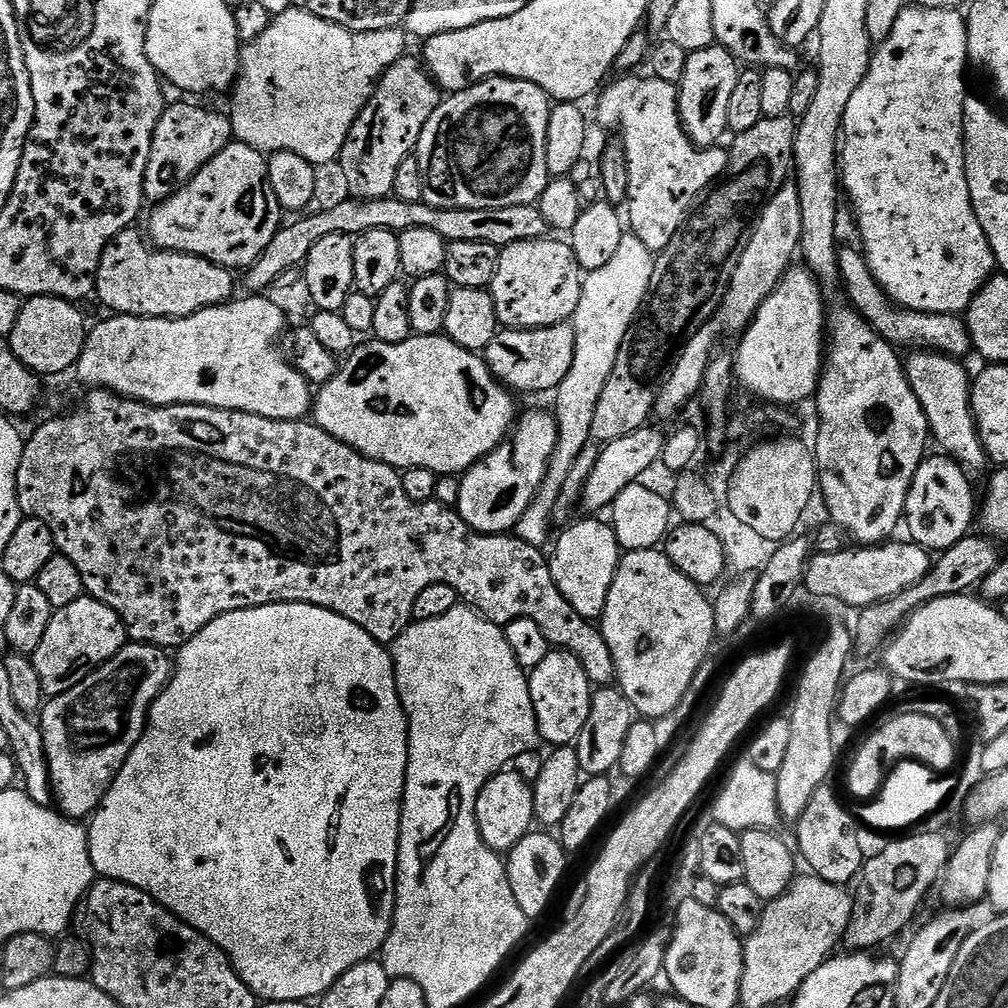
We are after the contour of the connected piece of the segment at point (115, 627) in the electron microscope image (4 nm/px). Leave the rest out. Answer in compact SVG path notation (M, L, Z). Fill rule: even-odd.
M87 594L78 602L70 602L70 606L55 609L50 626L46 626L46 635L38 642L38 650L30 656L45 697L61 696L78 686L78 682L85 680L95 668L114 658L125 643L124 623L118 614Z

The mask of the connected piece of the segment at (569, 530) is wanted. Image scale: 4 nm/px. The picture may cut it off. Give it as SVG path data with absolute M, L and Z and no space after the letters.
M600 518L584 519L588 520L577 519L561 531L565 532L557 538L556 549L550 552L550 563L552 577L558 590L562 590L562 598L566 598L582 618L596 622L604 614L606 594L610 594L622 549L611 523L604 521L603 524Z

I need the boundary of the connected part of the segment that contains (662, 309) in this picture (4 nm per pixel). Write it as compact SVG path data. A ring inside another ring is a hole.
M791 115L766 116L758 122L758 126L750 126L750 130L739 133L733 139L736 141L728 152L728 168L724 175L703 193L702 199L688 213L688 219L679 234L670 242L670 246L666 246L664 252L656 256L648 296L630 330L626 330L626 338L622 338L614 370L610 370L606 390L602 390L602 398L598 398L598 407L594 409L592 438L586 442L582 454L578 454L574 470L570 470L566 486L562 486L562 494L558 494L558 502L552 515L553 525L567 525L577 515L575 512L576 508L578 512L578 505L584 495L586 478L590 478L594 462L598 462L601 447L618 438L626 438L626 434L634 434L634 430L645 427L651 421L648 419L653 419L656 399L672 372L673 361L680 355L681 348L688 340L694 338L702 325L707 324L720 309L720 299L730 286L730 278L738 266L738 258L742 258L742 250L746 250L746 242L750 242L762 210L793 171L796 125L797 121Z

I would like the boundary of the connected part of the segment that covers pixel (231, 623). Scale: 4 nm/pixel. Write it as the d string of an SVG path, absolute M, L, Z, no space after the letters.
M267 604L261 608L247 608L230 614L222 614L214 618L190 642L186 642L178 649L174 656L174 671L168 685L160 691L160 697L152 703L148 712L148 724L144 727L142 738L130 750L130 758L122 766L120 772L112 777L112 784L104 801L92 813L88 830L88 849L92 859L92 867L96 869L97 877L105 880L116 880L120 884L129 884L145 892L151 900L157 900L161 909L166 913L173 912L181 925L193 928L204 936L210 943L216 945L224 953L229 964L240 976L240 981L252 991L261 1001L274 1000L303 1000L315 1001L330 991L334 982L346 970L363 960L373 959L377 955L383 940L387 936L392 924L392 911L396 908L396 867L398 866L398 838L400 837L400 809L404 802L404 783L406 782L406 766L408 765L408 715L400 701L396 689L396 675L392 669L392 657L385 645L379 644L362 626L354 626L346 618L334 614L325 608L310 606L309 604Z

